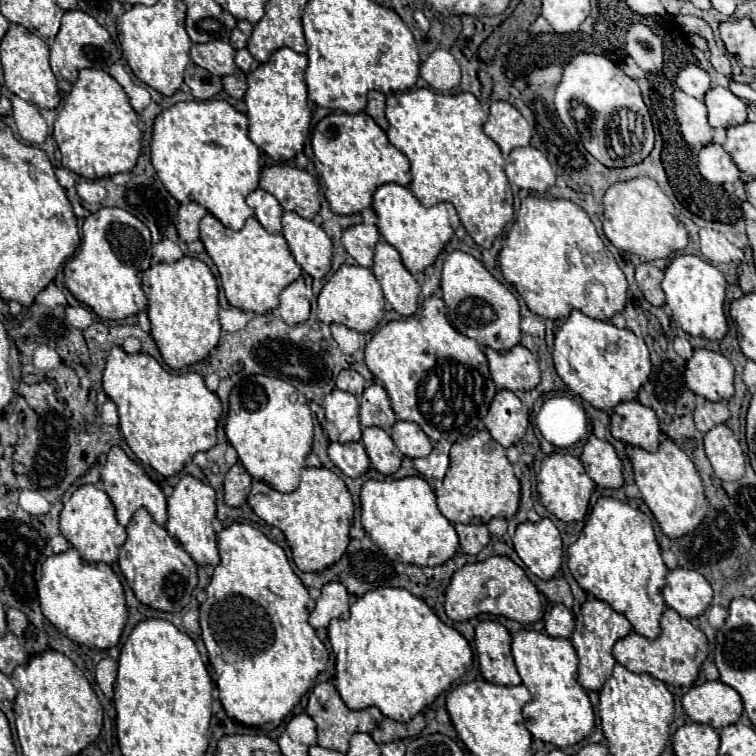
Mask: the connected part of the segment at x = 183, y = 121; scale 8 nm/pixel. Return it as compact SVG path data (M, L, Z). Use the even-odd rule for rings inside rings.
M182 101L164 109L154 121L152 165L162 185L168 193L172 193L172 197L176 197L178 203L200 203L228 229L240 229L244 221L254 215L246 205L246 197L258 189L260 149L248 139L248 117L238 113L228 101Z

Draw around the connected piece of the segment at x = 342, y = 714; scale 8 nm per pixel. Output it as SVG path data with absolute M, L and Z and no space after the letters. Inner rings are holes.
M318 683L310 697L308 697L308 707L306 707L306 713L316 721L318 725L318 745L320 747L326 747L326 749L334 749L334 751L340 751L340 753L346 753L348 751L348 741L354 733L358 731L364 731L364 733L370 733L382 719L384 715L380 713L380 709L376 707L368 707L368 709L362 709L362 711L352 711L344 705L344 701L340 699L334 683Z

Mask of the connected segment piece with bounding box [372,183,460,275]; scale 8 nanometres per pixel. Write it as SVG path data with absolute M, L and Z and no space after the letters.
M386 183L378 187L374 193L372 207L378 215L380 235L400 253L404 267L412 275L422 273L426 267L430 267L454 235L456 227L460 227L460 219L452 203L436 203L434 207L422 207L420 201L412 195L412 191L398 183Z

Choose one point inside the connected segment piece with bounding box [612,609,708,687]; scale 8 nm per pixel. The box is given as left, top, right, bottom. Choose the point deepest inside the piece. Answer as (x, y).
(675, 657)

